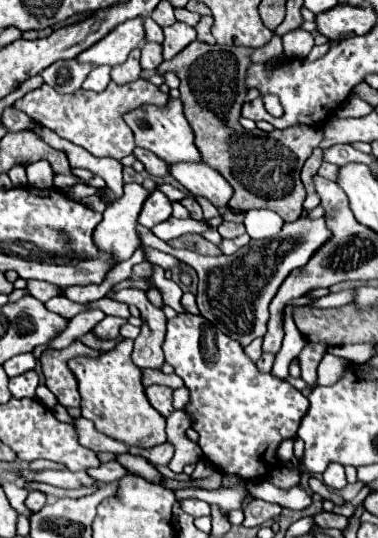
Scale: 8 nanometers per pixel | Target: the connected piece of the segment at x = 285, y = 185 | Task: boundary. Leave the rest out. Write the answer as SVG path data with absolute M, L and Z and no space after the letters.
M277 35L259 49L207 45L203 41L193 41L173 59L163 61L157 73L175 71L179 75L181 103L185 117L195 131L203 161L209 167L217 169L235 191L229 207L241 211L271 209L281 219L289 221L301 217L305 189L299 173L305 159L323 141L323 128L294 125L283 131L275 129L273 133L253 133L239 123L243 97L249 95L249 89L245 85L249 67L255 63L265 63L273 55L281 53L281 37Z

